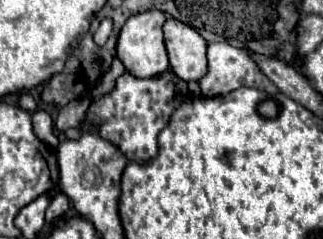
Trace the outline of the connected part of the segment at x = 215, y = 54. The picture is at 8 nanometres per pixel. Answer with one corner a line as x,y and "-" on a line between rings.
208,45
208,73
200,87
204,97
226,95
238,87
278,93
278,87
260,71
252,55
232,45

